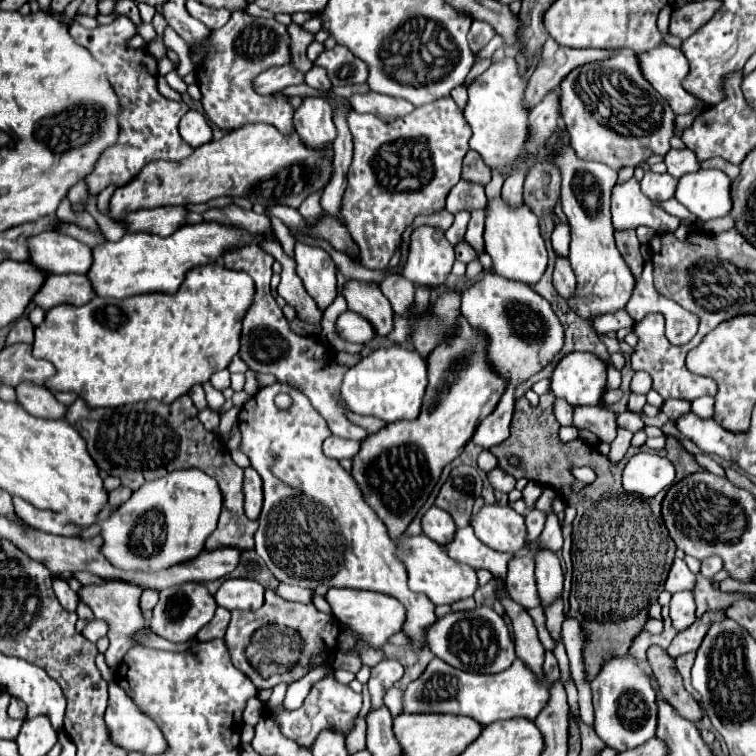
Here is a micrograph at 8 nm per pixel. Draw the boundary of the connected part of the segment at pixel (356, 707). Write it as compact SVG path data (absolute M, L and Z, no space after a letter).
M330 672L322 682L314 684L314 688L312 688L310 696L306 698L306 702L302 704L302 708L294 710L294 712L284 712L284 708L278 706L278 708L270 710L268 714L276 716L284 736L292 738L294 742L298 742L304 748L310 748L322 730L334 730L334 732L342 732L346 736L354 728L354 720L358 718L360 708L362 708L362 694L354 694L350 686L342 686L340 682L336 682Z

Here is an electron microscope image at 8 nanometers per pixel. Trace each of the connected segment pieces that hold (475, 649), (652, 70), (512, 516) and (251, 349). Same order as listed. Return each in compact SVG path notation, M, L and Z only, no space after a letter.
M478 606L468 612L446 614L428 628L426 640L428 640L428 648L436 658L442 658L446 664L454 668L462 668L464 672L496 674L510 668L512 662L516 660L514 642L510 638L510 630L506 622L492 608L486 606Z
M660 44L654 48L654 52L642 52L636 56L642 68L642 76L646 76L650 86L654 86L654 90L668 100L676 114L688 114L696 106L704 108L704 104L690 96L680 84L688 74L688 60L678 48Z
M484 504L470 520L474 534L482 544L498 552L518 554L526 542L524 516L510 506Z
M254 244L240 248L238 252L224 254L226 268L248 272L256 284L256 294L254 294L252 306L246 310L246 316L242 320L242 336L240 336L238 356L248 364L250 370L262 372L262 374L274 374L280 382L290 384L292 388L300 390L312 402L312 406L324 416L332 434L336 434L340 438L348 438L348 440L364 440L368 436L368 432L346 420L344 402L338 404L332 400L332 394L340 392L340 384L342 384L342 376L344 376L346 368L336 366L332 360L328 360L328 350L324 348L324 344L320 344L320 340L316 336L304 338L290 330L288 320L284 318L280 306L276 304L276 300L270 292L272 264L274 264L274 258Z

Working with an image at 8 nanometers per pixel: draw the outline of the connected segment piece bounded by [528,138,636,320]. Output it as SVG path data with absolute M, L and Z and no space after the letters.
M556 138L554 144L548 140L534 156L528 156L530 164L542 160L556 164L562 176L562 210L568 216L572 236L568 260L578 280L576 294L568 300L568 304L576 308L584 320L624 308L632 296L636 280L616 248L614 228L610 220L610 194L618 174L606 164L580 160L568 144L560 144L560 138Z

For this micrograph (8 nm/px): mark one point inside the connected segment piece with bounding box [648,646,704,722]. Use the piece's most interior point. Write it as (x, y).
(663, 667)

